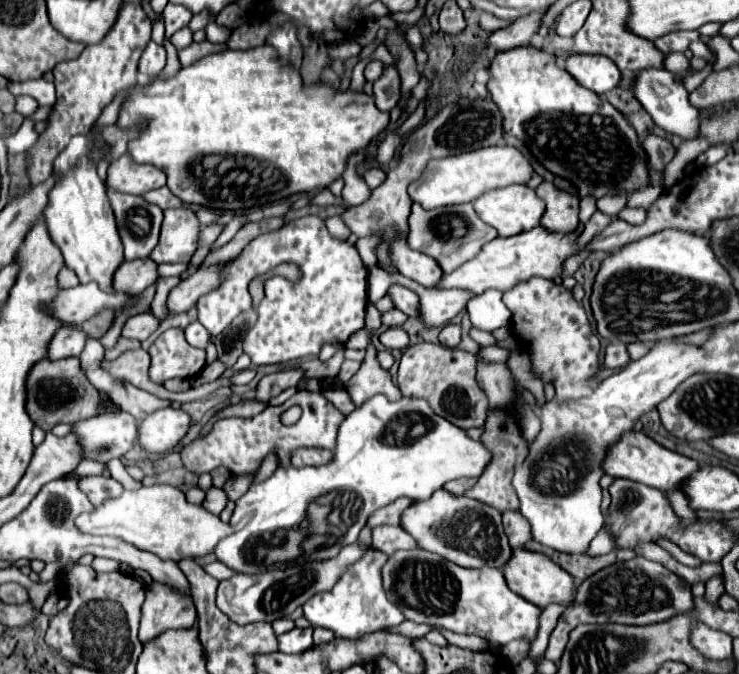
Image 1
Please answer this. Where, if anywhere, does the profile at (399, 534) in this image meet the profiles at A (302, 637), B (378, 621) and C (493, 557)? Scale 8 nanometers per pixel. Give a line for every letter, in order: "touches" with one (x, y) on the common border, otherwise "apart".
A: apart
B: touches (380, 550)
C: touches (410, 535)

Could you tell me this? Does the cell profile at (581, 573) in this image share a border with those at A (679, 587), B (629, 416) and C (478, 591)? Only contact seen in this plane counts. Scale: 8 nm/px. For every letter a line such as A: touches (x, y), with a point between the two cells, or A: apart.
A: touches (607, 566)
B: touches (556, 549)
C: apart

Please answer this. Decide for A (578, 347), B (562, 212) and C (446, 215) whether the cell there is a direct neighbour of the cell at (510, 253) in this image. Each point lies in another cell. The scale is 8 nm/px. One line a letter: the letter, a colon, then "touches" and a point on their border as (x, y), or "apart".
A: touches (531, 278)
B: touches (553, 231)
C: touches (470, 259)

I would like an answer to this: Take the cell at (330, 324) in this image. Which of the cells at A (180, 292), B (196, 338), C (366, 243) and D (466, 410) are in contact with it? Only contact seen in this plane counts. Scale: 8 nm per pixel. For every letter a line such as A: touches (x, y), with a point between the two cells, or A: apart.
A: touches (213, 287)
B: touches (204, 327)
C: touches (360, 256)
D: apart

